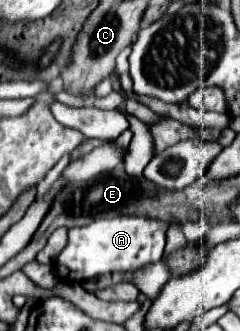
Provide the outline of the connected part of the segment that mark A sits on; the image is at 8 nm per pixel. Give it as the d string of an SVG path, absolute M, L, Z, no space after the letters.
M116 217L70 229L68 245L56 259L56 273L62 281L82 283L82 279L144 269L162 259L166 231L168 225L160 225L160 221L148 221L148 217Z

